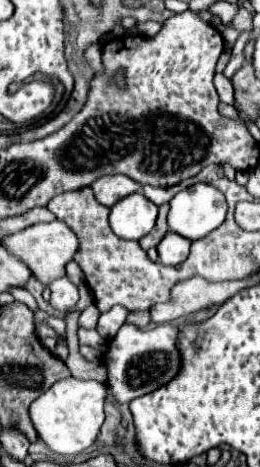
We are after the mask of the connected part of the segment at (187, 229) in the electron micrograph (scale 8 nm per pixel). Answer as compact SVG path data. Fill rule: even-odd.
M197 183L169 201L169 229L185 239L201 239L225 221L227 203L219 189Z

